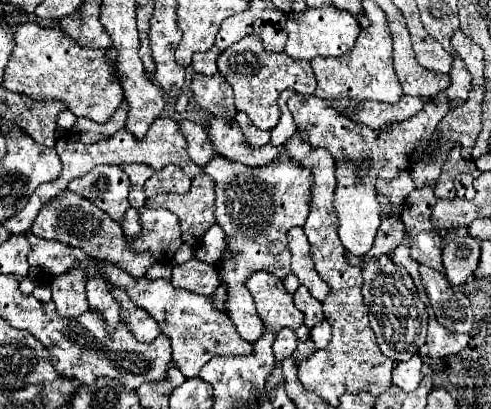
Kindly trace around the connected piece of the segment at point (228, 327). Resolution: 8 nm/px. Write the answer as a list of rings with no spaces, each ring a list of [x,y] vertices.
[[[99,261],[101,273],[109,279],[111,285],[119,285],[127,291],[133,303],[137,307],[145,309],[161,327],[165,335],[169,335],[171,345],[173,345],[173,363],[177,369],[187,377],[197,377],[199,369],[207,363],[207,359],[215,355],[249,355],[253,353],[253,345],[245,339],[239,337],[233,321],[223,313],[213,309],[213,303],[205,295],[197,295],[185,289],[175,289],[169,281],[165,279],[149,279],[149,277],[133,277],[121,267],[109,263],[109,261]]]

